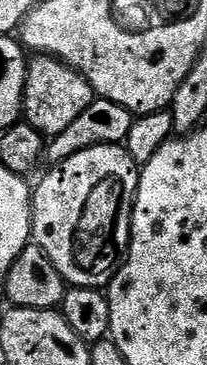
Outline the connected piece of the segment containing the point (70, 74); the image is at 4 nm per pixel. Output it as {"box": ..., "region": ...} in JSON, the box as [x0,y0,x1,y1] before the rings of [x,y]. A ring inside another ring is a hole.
{"box":[23,54,97,137],"region":[[[36,54],[27,65],[27,80],[23,90],[23,115],[26,122],[33,125],[44,137],[54,137],[65,133],[85,109],[95,102],[97,96],[87,84],[87,78],[79,71],[73,70],[60,59],[49,55]]]}

